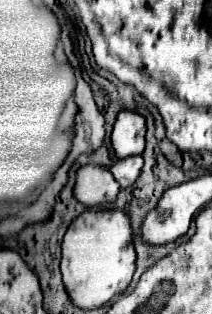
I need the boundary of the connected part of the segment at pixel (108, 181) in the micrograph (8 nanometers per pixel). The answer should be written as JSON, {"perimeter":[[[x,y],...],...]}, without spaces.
{"perimeter":[[[82,165],[76,171],[74,183],[74,199],[86,207],[96,207],[102,203],[112,203],[118,195],[120,187],[108,169],[98,165]]]}

